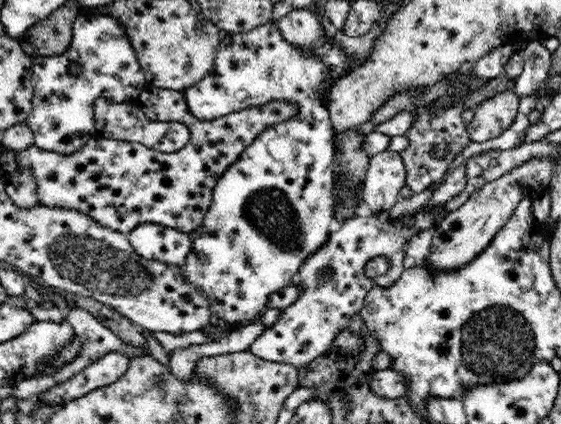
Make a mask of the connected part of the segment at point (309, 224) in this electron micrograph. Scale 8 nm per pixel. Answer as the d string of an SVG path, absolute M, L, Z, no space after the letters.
M274 22L258 25L248 32L226 35L221 40L211 70L197 84L183 91L190 112L200 121L212 121L231 112L273 101L295 104L298 112L294 118L268 129L267 135L254 140L218 178L212 206L198 232L182 234L161 224L144 223L127 234L132 248L143 259L176 264L192 285L208 294L212 315L230 328L258 320L259 315L268 309L268 296L282 290L286 284L295 284L301 264L328 240L328 225L336 211L332 170L336 133L327 109L328 94L319 94L330 90L324 85L327 76L328 67L318 57L310 55L308 49L298 49L286 42Z

